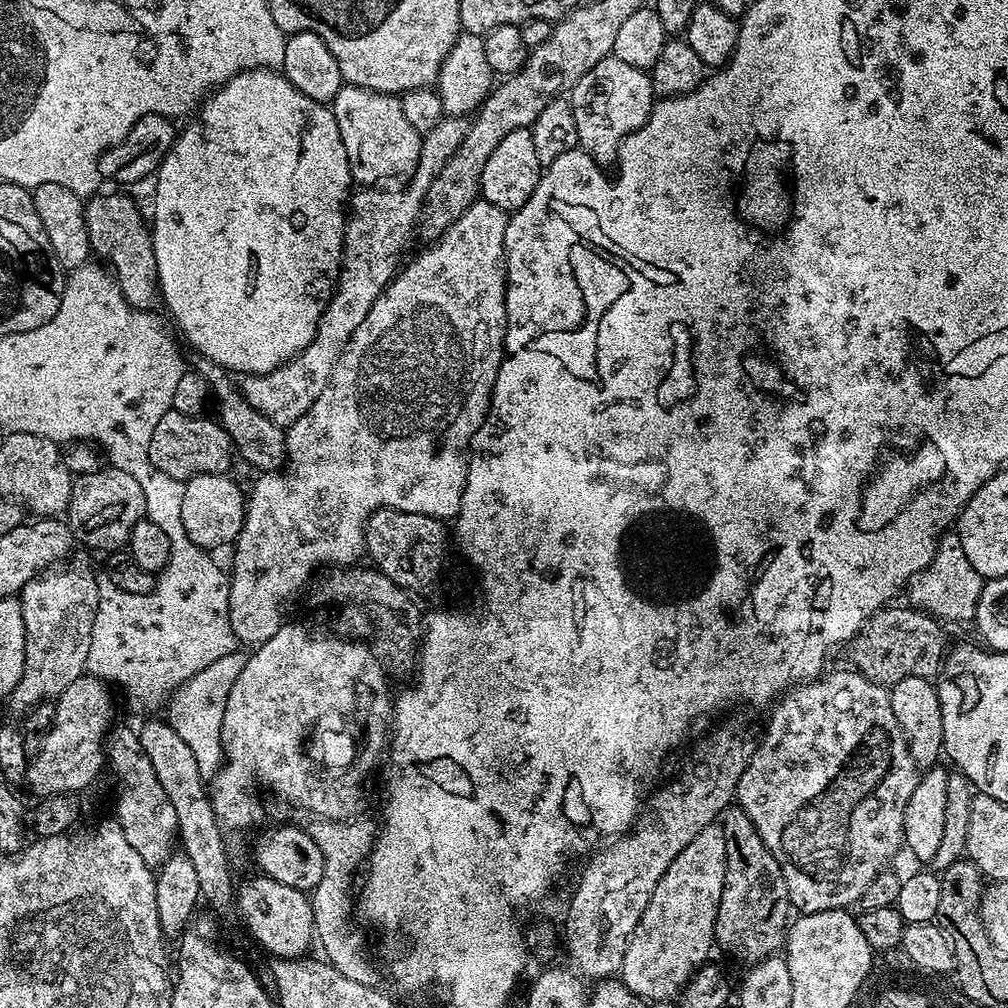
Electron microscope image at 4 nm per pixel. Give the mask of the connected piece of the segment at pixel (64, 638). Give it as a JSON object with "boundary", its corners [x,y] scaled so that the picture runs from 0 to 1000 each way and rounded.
{"boundary":[[[74,552],[63,562],[35,571],[18,589],[22,621],[26,621],[26,657],[10,697],[19,708],[38,698],[55,695],[69,677],[84,670],[99,585],[90,558]]]}

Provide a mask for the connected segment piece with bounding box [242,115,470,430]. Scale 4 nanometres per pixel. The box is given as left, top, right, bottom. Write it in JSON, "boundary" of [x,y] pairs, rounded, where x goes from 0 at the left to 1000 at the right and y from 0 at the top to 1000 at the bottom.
{"boundary":[[[441,114],[435,125],[431,125],[431,129],[420,132],[417,160],[402,182],[406,182],[402,187],[394,190],[376,190],[376,186],[365,185],[357,188],[354,194],[352,191],[348,195],[341,224],[341,259],[337,261],[337,276],[329,297],[321,306],[308,343],[304,343],[291,357],[285,357],[280,363],[259,373],[243,372],[242,381],[240,377],[244,399],[248,399],[252,407],[264,411],[264,415],[268,415],[278,425],[284,427],[296,419],[296,415],[300,415],[300,411],[312,403],[315,391],[323,387],[323,379],[327,379],[327,371],[331,371],[331,363],[343,347],[351,327],[359,323],[363,312],[367,312],[367,304],[371,304],[373,297],[389,281],[390,274],[398,265],[397,253],[405,242],[405,233],[414,229],[423,192],[438,165],[442,165],[442,161],[454,149],[464,132],[465,124],[463,118]]]}

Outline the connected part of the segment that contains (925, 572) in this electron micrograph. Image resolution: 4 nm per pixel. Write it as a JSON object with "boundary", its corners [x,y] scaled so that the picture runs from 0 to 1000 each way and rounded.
{"boundary":[[[941,526],[933,533],[927,554],[910,571],[905,572],[899,580],[899,591],[914,607],[928,611],[934,617],[939,615],[967,616],[970,605],[970,593],[974,589],[978,575],[962,562],[958,546],[954,546],[951,527]]]}

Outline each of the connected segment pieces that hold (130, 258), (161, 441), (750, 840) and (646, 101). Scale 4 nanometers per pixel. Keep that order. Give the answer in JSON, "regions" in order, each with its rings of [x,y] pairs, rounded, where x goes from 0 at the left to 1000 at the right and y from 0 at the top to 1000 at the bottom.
{"regions":[[[[96,192],[86,199],[83,219],[92,251],[111,258],[109,269],[127,301],[132,306],[150,307],[151,301],[157,298],[157,279],[151,232],[144,211],[142,214],[138,204],[127,194]]],[[[172,408],[161,411],[149,435],[149,454],[155,467],[182,477],[194,471],[225,469],[225,464],[229,462],[230,456],[232,457],[230,436],[218,422],[217,416],[206,416],[205,412],[186,413]]],[[[725,800],[716,807],[716,820],[720,831],[720,871],[716,879],[716,891],[712,895],[710,908],[709,936],[714,937],[726,948],[739,952],[745,958],[758,952],[761,948],[771,947],[779,939],[780,926],[784,916],[784,894],[780,871],[764,843],[760,843],[760,835],[756,835],[756,827],[744,815],[744,812],[732,800]]],[[[602,56],[589,65],[589,69],[581,69],[581,73],[573,77],[565,98],[569,125],[573,125],[574,146],[584,151],[592,163],[610,164],[615,154],[615,142],[645,117],[649,102],[647,76],[640,68],[617,62],[617,58]]]]}

